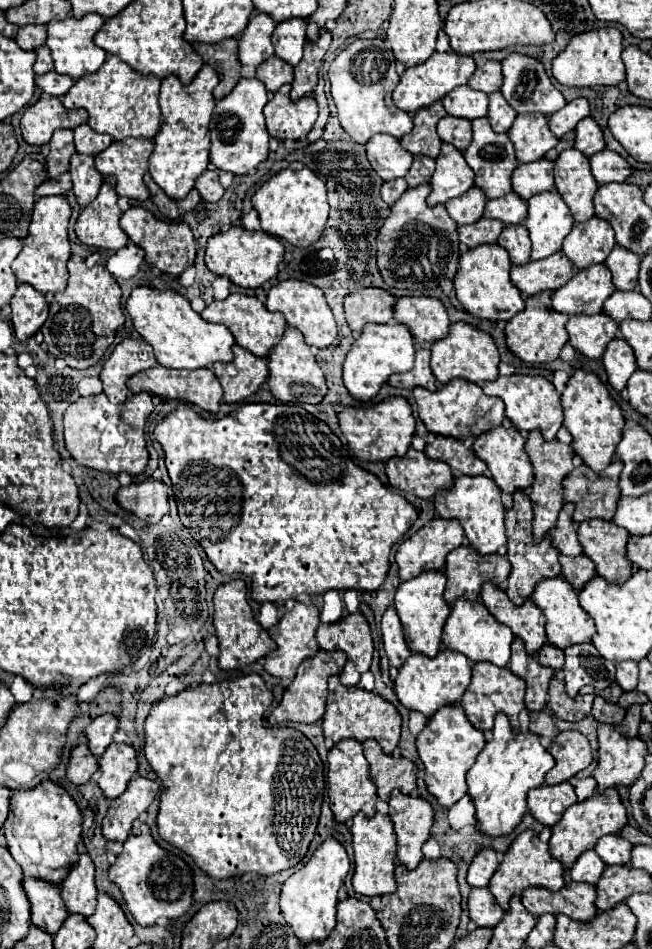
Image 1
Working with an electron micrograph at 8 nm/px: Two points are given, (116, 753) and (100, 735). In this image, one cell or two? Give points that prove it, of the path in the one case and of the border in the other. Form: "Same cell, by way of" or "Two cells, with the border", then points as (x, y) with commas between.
Two cells, with the border (98, 759), (105, 753), (105, 750), (107, 750), (107, 748), (114, 742)

